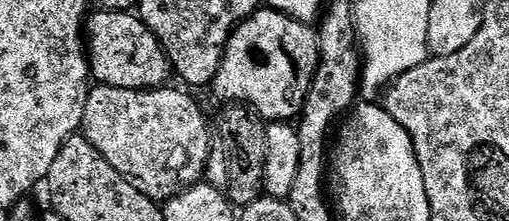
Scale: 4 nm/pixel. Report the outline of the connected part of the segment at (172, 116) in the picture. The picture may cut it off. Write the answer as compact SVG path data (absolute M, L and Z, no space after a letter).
M96 85L89 90L86 101L82 128L84 138L98 149L98 153L102 153L102 157L106 157L106 161L110 161L110 165L114 165L114 169L118 169L118 173L122 173L122 177L146 193L146 197L157 201L173 199L201 182L205 178L208 158L212 155L212 143L214 147L214 135L208 132L208 119L203 109L187 95L187 90L184 91L175 91L172 85L146 91Z

